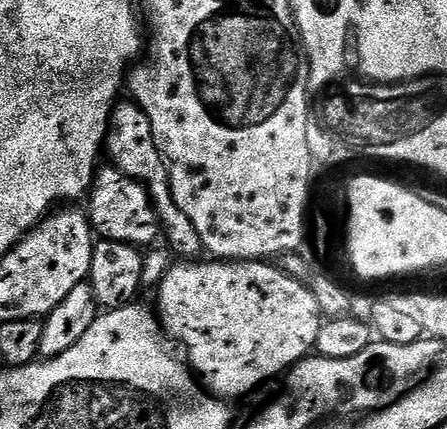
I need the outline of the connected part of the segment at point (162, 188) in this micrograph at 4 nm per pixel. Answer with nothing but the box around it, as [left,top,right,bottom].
[104,103,205,262]

